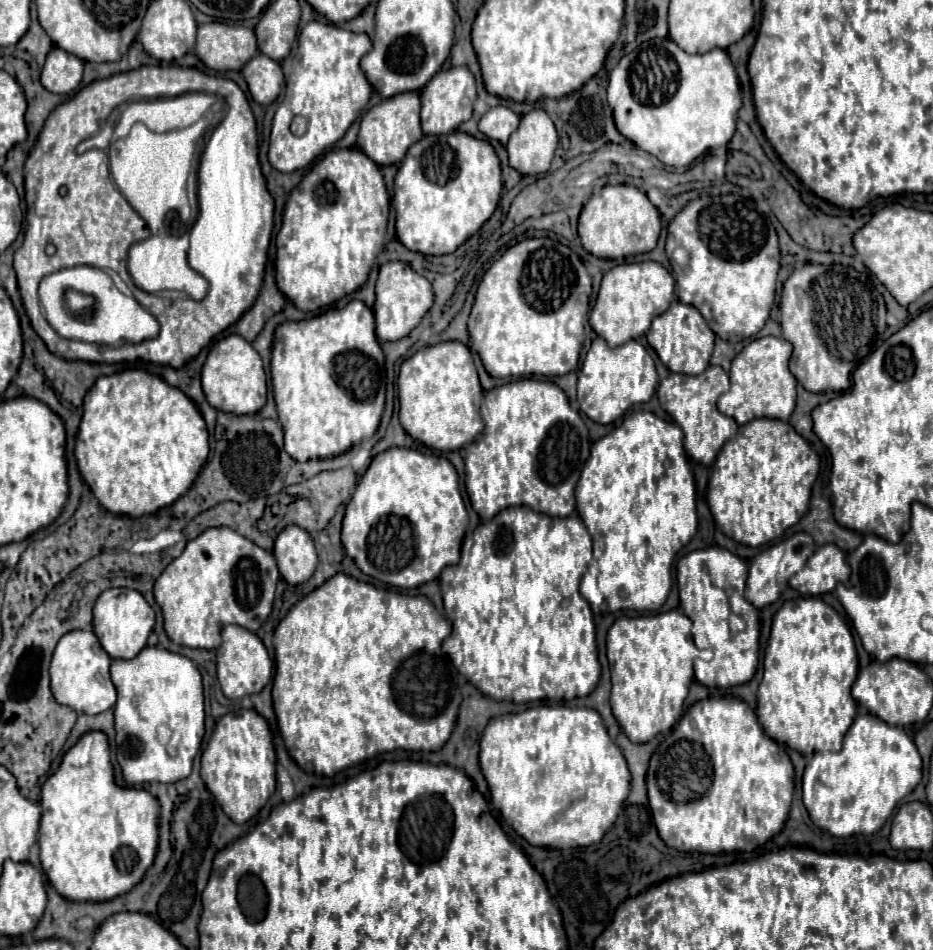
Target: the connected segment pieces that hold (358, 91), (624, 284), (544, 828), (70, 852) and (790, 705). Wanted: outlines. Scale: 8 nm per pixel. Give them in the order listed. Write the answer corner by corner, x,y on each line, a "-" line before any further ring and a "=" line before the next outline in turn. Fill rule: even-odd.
308,22
298,36
298,50
292,60
292,72
286,82
286,94
276,110
270,134
270,164
280,172
306,168
324,148
338,142
350,124
358,118
370,100
372,86
360,70
360,60
370,52
372,42
366,34
354,34
334,24
-
296,116
306,118
302,136
292,134
290,126
=
652,260
620,264
604,274
598,298
590,312
590,326
604,338
612,348
626,340
638,340
652,324
652,320
666,312
674,298
674,278
670,272
=
536,706
522,714
492,718
480,738
478,758
494,808
518,836
540,848
566,850
598,844
616,822
630,790
626,760
620,748
610,740
600,714
592,708
=
102,732
84,734
78,740
78,744
64,754
60,768
42,786
40,804
42,804
42,820
40,820
40,862
42,862
42,870
46,872
50,884
56,888
56,892
60,896
64,896
66,900
72,900
72,902
104,902
104,900
112,900
112,898
116,898
120,894
126,894
130,888
134,888
142,880
146,870
152,866
154,856
156,856
156,846
158,846
158,810
160,810
158,808
158,800
146,790
120,788
120,786
114,784
114,772
112,772
112,764
110,764
110,746
108,746
108,738
=
808,596
808,598
796,598
796,600
788,600
784,602
784,606
774,614
774,620
772,620
772,630
770,630
770,640
768,640
768,648
766,648
766,654
764,654
764,676
762,676
762,682
760,682
760,688
757,693
757,704
755,713
758,718
758,722
762,724
764,732
778,744
784,744
792,750
798,750
802,756
812,756
814,752
822,752
822,750
838,750
842,748
842,738
846,734
846,730
850,728
854,716
856,716
856,702
854,698
850,696
850,688
854,684
858,674
858,658
856,652
856,646
854,646
854,638
852,638
852,632
850,628
846,626
846,622
826,604
822,602
820,598
814,598
814,596

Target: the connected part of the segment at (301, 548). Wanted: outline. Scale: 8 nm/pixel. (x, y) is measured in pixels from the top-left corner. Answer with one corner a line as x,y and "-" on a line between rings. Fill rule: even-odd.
286,526
274,544
274,558
278,570
288,584
306,582
318,564
318,554
314,542
306,530
300,526

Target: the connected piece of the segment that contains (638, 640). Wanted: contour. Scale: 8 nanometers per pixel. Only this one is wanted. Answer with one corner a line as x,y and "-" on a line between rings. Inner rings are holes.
680,610
660,612
652,616
634,616
634,618
618,618
606,638
608,648
608,662
610,662
610,674
612,674
612,712
616,722
620,724
622,732
634,740
636,744
650,742
654,736
668,732
682,716
684,700
688,696
688,688
694,680
692,662
694,656
698,656
698,648
694,648
694,640
690,636
690,618

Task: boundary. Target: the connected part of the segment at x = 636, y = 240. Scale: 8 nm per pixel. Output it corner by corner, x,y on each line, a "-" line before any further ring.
626,184
604,186
600,192
592,194
592,198
584,204
578,222
578,236
582,240
582,246
596,258
616,260
650,252
656,246
658,234
660,214
656,206
652,206
644,192

